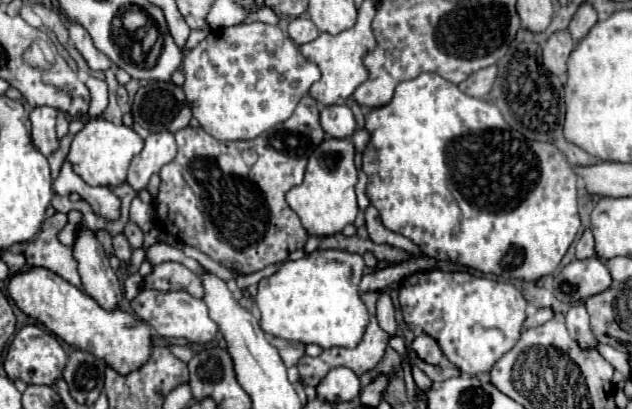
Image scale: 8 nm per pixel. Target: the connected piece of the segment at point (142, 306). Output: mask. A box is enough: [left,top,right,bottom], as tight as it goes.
[131,289,217,343]

